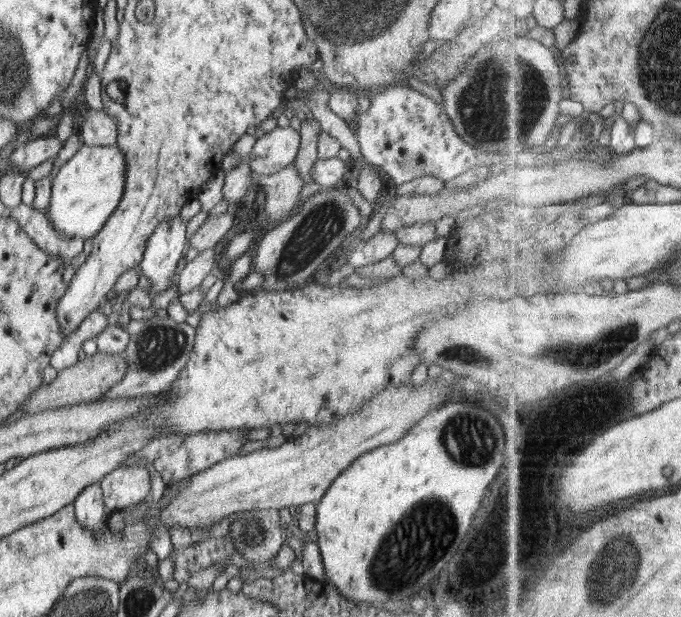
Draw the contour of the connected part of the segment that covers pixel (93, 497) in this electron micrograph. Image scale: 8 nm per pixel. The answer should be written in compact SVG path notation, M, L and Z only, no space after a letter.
M94 482L86 486L84 491L76 497L73 506L76 512L76 521L88 530L99 530L98 526L104 522L108 512L104 508L100 483Z

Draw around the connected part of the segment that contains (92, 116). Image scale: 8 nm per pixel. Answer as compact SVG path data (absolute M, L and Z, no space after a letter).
M91 110L82 123L80 140L90 147L115 147L117 123L105 110Z

